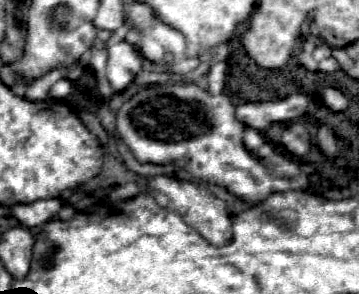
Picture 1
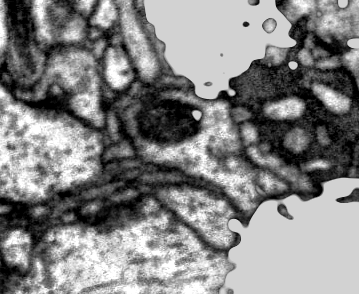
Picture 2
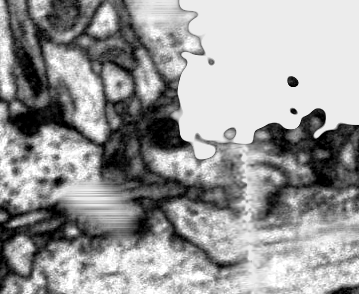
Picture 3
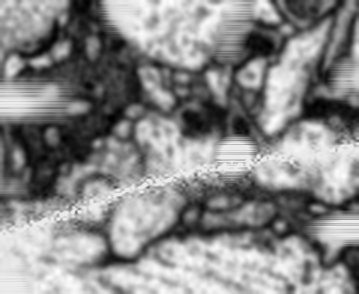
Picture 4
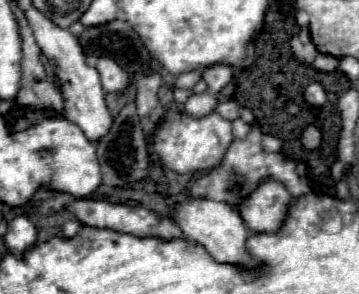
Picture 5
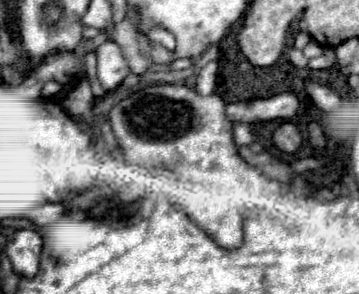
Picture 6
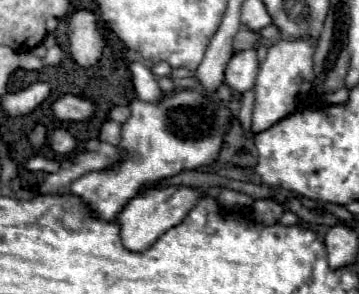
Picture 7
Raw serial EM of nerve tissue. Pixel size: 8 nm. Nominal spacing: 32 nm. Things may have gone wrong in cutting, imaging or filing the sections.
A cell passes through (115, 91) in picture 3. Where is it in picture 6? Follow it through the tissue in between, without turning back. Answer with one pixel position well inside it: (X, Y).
(111, 66)

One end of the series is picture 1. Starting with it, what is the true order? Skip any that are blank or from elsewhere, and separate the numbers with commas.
1, 6, 2, 7, 3, 4, 5

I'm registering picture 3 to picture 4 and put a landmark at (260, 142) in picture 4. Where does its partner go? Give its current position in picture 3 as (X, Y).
(107, 150)

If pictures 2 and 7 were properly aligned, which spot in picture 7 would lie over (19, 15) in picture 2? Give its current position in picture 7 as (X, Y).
(339, 15)

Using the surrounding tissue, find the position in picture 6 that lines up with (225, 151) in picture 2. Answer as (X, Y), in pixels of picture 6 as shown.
(216, 150)

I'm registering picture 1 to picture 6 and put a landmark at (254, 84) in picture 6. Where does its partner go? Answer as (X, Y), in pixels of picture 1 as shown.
(263, 86)

